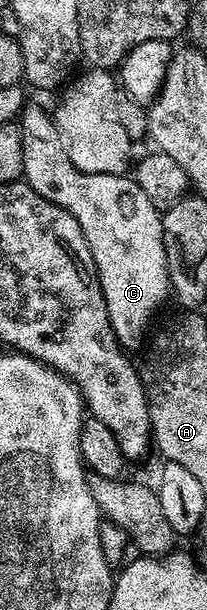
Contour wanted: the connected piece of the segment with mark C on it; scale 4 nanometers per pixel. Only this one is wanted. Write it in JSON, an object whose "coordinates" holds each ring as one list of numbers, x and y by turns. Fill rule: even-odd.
{"coordinates":[[25,105,18,115,20,139,22,140,22,160,24,161,23,181,28,183,38,196,46,196,50,204,58,204,58,208,66,208,74,220,82,228,82,236,90,248,90,256,96,265,96,275,102,288,102,296,106,300,106,312,110,316,110,328,114,328,114,336,125,352,139,351,145,345,150,331,153,329,152,317,160,310,160,305,170,298,168,285,168,265,166,264,166,248,161,211,142,192,135,177,123,174,87,174,74,164,70,164,70,156,62,148,58,140,58,128,53,115,48,114,40,106]]}

